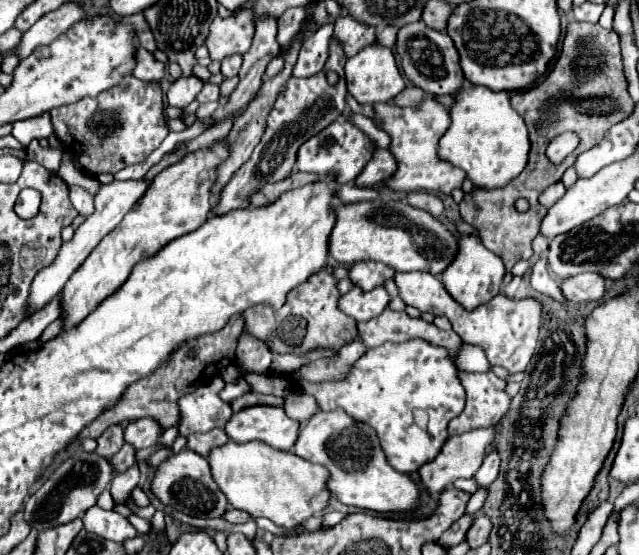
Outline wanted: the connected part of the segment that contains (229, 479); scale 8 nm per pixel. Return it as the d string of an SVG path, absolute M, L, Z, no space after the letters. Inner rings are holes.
M228 442L224 446L212 448L206 460L210 464L214 482L224 492L228 502L234 508L248 512L252 518L264 516L278 526L292 528L302 520L316 516L328 504L328 472L320 464L306 462L294 452L276 450L262 442Z

